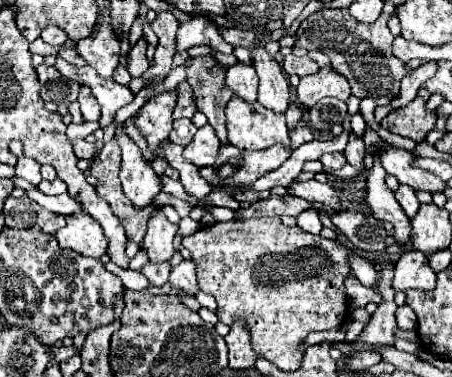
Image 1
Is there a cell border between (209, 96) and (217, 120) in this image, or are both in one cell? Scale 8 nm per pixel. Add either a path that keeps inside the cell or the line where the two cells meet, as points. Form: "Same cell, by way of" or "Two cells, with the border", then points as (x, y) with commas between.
Same cell, by way of (211, 110)

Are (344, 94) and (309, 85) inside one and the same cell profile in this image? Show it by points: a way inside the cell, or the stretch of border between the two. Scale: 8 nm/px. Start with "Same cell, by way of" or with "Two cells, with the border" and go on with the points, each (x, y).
Same cell, by way of (328, 80)

